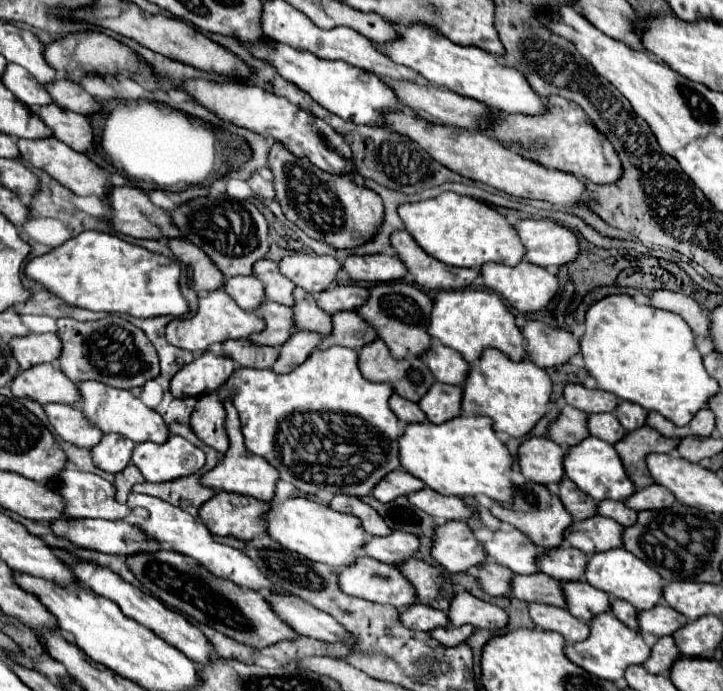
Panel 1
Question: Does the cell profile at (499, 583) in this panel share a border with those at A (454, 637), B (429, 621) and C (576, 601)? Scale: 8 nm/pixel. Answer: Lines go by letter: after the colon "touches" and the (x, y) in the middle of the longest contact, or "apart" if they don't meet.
A: apart
B: apart
C: apart

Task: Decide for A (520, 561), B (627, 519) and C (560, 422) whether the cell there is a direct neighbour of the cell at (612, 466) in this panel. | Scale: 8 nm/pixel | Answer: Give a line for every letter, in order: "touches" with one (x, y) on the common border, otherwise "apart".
A: apart
B: touches (610, 499)
C: touches (578, 442)

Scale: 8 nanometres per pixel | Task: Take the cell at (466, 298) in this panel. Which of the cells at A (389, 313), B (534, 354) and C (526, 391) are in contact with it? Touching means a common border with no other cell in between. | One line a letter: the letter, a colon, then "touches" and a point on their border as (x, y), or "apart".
A: touches (428, 318)
B: touches (525, 343)
C: touches (500, 351)

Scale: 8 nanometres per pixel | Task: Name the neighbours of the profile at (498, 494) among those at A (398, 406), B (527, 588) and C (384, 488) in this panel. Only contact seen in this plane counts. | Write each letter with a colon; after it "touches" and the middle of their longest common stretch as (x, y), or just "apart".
A: touches (415, 421)
B: apart
C: touches (413, 476)

